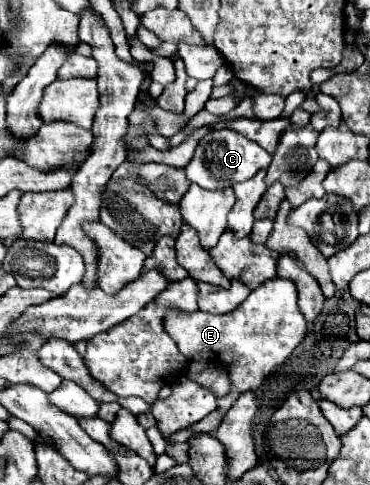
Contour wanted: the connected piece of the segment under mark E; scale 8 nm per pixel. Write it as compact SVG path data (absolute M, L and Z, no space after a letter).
M274 277L254 289L238 309L226 315L200 309L194 313L170 309L164 317L164 329L176 341L186 359L222 363L234 383L232 393L242 393L256 391L260 383L288 359L306 335L306 319L298 307L296 285L290 279Z

